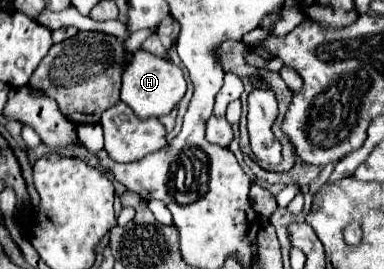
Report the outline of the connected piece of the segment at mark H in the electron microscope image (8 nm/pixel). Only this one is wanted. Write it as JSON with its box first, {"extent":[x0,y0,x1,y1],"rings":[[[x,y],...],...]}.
{"extent":[121,51,187,119],"rings":[[[137,51],[123,71],[121,101],[127,103],[139,119],[163,117],[171,113],[177,107],[177,103],[183,99],[185,91],[187,91],[187,83],[183,79],[181,69],[149,51]]]}

